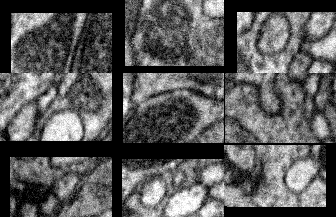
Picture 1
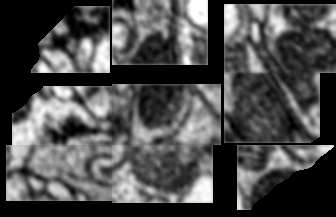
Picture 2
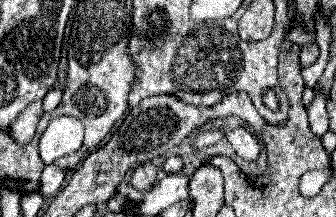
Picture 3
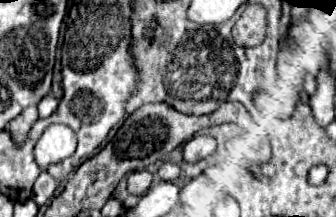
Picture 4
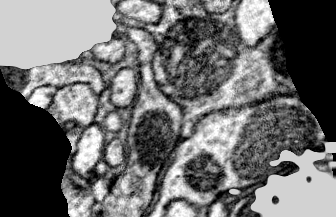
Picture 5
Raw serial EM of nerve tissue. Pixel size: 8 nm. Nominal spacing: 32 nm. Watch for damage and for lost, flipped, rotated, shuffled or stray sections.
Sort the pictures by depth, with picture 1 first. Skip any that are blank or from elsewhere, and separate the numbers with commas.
1, 2, 3, 4, 5

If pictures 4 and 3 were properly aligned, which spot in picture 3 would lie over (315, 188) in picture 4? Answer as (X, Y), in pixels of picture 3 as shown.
(309, 195)

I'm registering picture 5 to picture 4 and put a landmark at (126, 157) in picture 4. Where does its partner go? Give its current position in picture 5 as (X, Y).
(141, 157)

